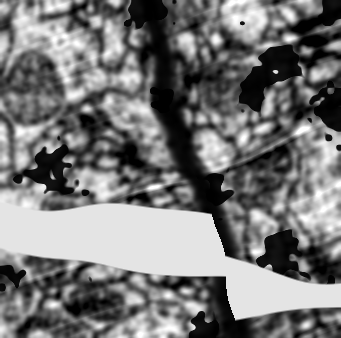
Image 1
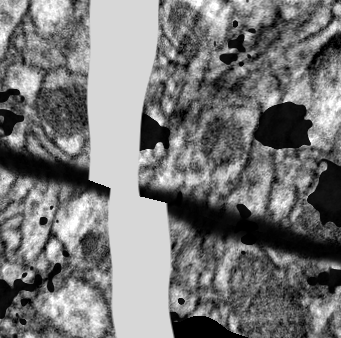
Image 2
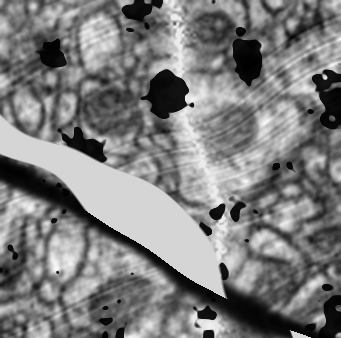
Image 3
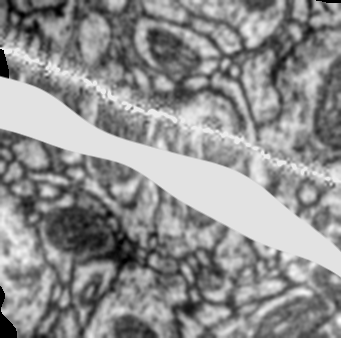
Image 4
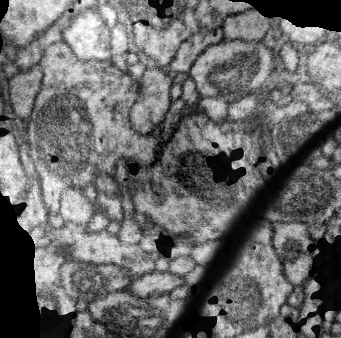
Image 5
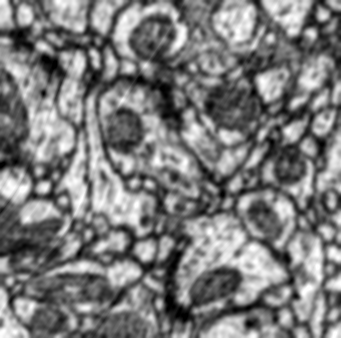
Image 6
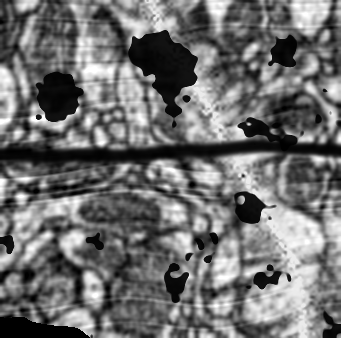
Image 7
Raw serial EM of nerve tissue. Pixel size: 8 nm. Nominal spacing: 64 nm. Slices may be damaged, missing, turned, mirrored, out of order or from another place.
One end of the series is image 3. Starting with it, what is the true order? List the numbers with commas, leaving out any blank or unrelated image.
3, 1, 5, 4, 6, 2, 7

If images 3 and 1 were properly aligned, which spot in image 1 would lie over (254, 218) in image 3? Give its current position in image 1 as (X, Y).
(138, 192)

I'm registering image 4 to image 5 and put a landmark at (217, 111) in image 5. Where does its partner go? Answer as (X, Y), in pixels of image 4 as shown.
(193, 84)

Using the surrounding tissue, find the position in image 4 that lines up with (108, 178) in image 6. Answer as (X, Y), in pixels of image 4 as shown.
(227, 242)

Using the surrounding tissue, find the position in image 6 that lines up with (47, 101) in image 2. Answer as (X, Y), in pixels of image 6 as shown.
(249, 102)

